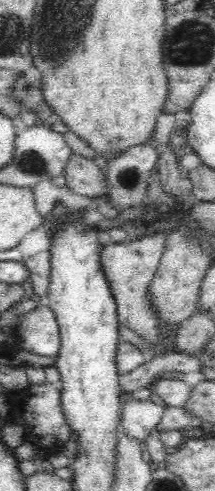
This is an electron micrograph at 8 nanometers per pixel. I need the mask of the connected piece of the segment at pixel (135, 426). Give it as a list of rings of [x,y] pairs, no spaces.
[[[131,399],[122,404],[119,415],[121,434],[134,440],[144,441],[155,430],[156,424],[163,420],[166,406],[161,406],[149,399],[140,401]]]

